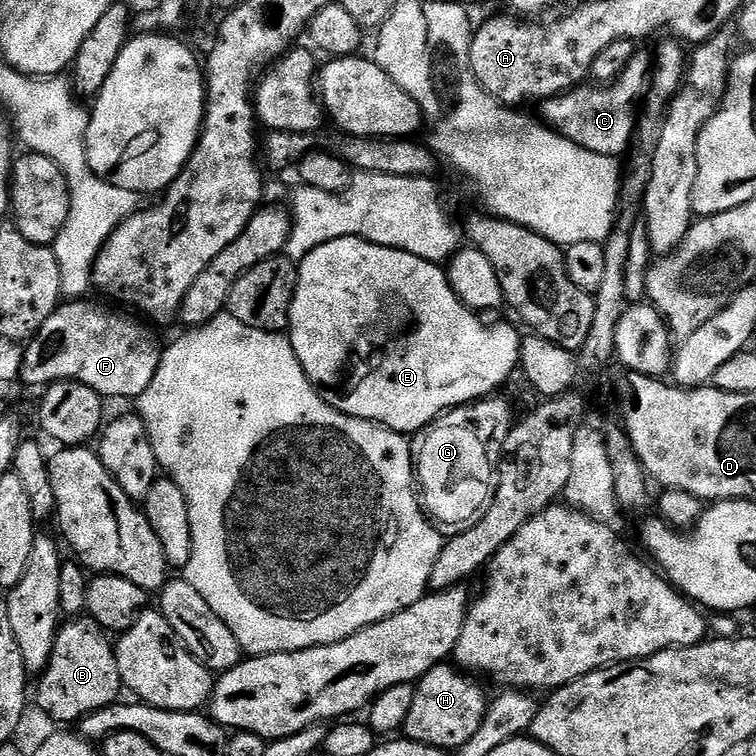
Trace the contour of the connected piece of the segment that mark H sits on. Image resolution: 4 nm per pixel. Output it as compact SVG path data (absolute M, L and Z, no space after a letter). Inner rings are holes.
M451 663L434 666L415 685L414 703L410 714L406 714L403 735L431 748L455 750L466 746L466 742L478 734L478 726L482 726L488 713L490 696L479 683L483 684Z

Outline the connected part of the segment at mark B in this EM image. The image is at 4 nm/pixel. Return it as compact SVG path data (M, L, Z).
M87 614L61 623L50 662L39 673L37 680L40 681L36 684L36 704L50 719L57 720L60 726L75 725L91 712L117 703L121 699L122 685L114 640L109 629Z

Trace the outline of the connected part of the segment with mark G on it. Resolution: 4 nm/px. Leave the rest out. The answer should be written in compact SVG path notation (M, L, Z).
M493 394L474 404L454 408L411 437L414 480L422 507L441 529L449 528L449 533L465 532L470 530L470 526L482 522L482 518L486 518L486 510L490 510L490 502L494 502L501 448L514 425L512 408L502 397Z

